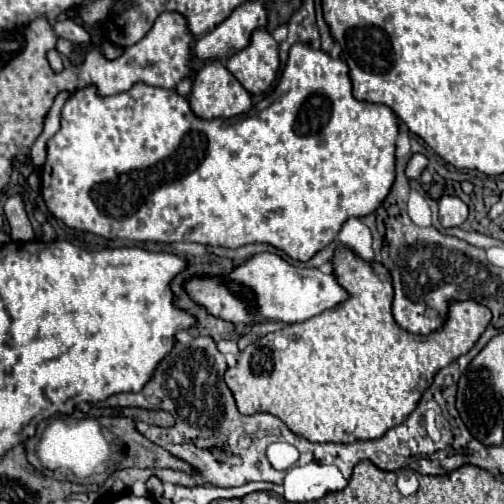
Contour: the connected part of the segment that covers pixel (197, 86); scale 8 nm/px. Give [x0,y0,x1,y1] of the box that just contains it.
[189,61,251,119]

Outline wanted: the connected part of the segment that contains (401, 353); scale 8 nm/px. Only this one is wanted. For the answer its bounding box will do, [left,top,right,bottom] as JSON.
[225,247,491,443]

